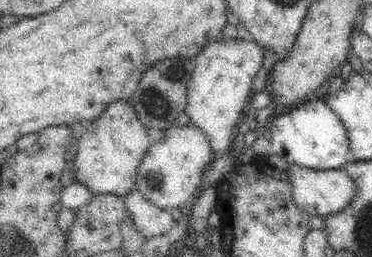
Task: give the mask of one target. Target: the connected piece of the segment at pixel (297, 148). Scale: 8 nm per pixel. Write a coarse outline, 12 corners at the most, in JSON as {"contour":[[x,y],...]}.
{"contour":[[321,98],[280,110],[272,154],[313,170],[341,169],[347,130]]}

